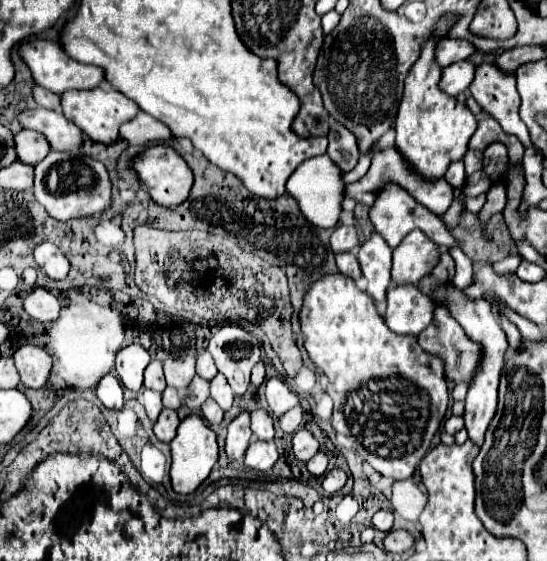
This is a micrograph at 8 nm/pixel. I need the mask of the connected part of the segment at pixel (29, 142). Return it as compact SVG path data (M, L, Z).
M22 129L16 137L16 151L18 151L18 159L22 163L28 165L38 165L48 153L50 153L50 143L46 141L46 137L38 131L30 131L30 129Z

